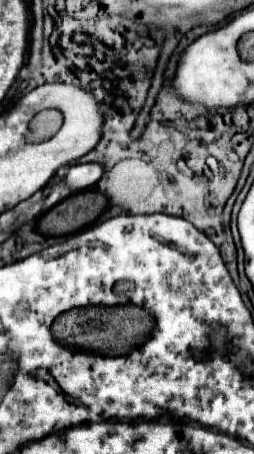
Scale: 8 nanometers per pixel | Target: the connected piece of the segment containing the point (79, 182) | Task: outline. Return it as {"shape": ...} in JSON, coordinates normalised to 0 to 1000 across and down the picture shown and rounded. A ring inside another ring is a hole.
{"shape":[[[350,357],[350,361],[295,361],[272,370],[256,401],[287,414],[287,419],[335,419],[374,410],[398,388],[413,383],[413,370],[382,357]]]}

